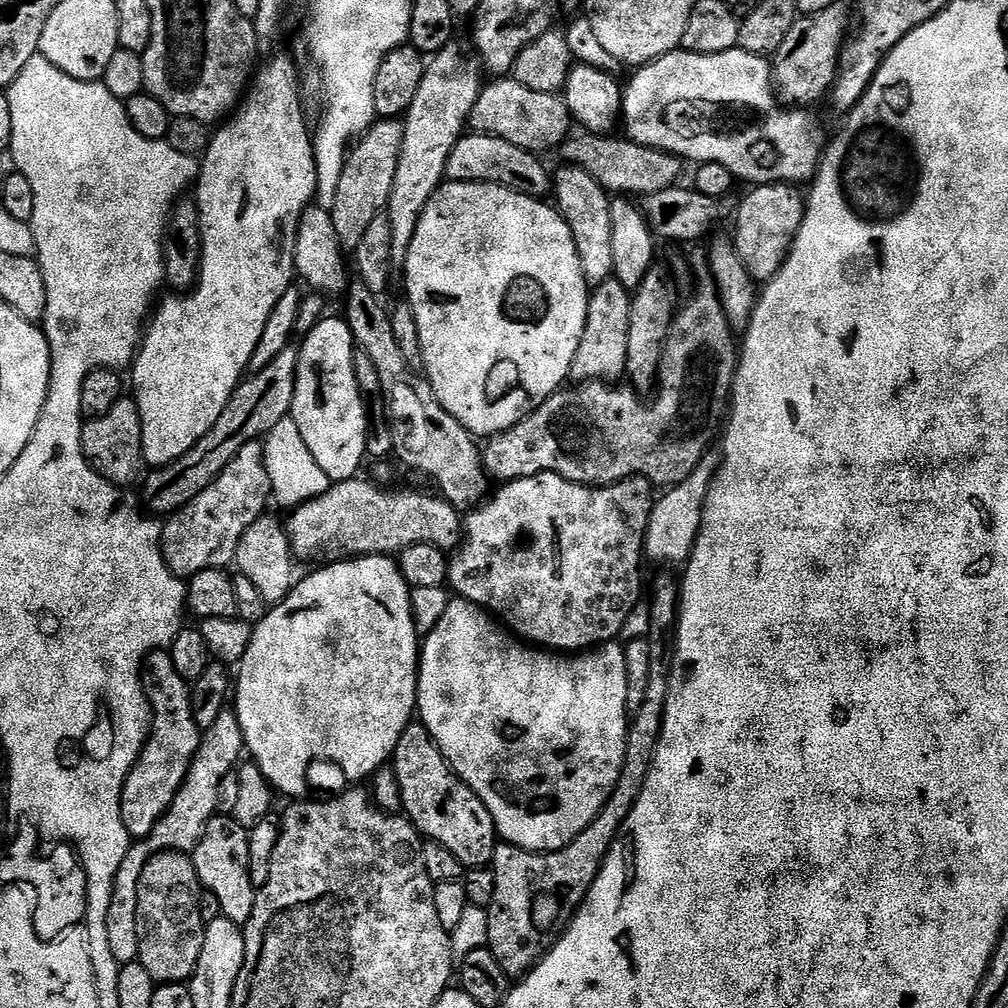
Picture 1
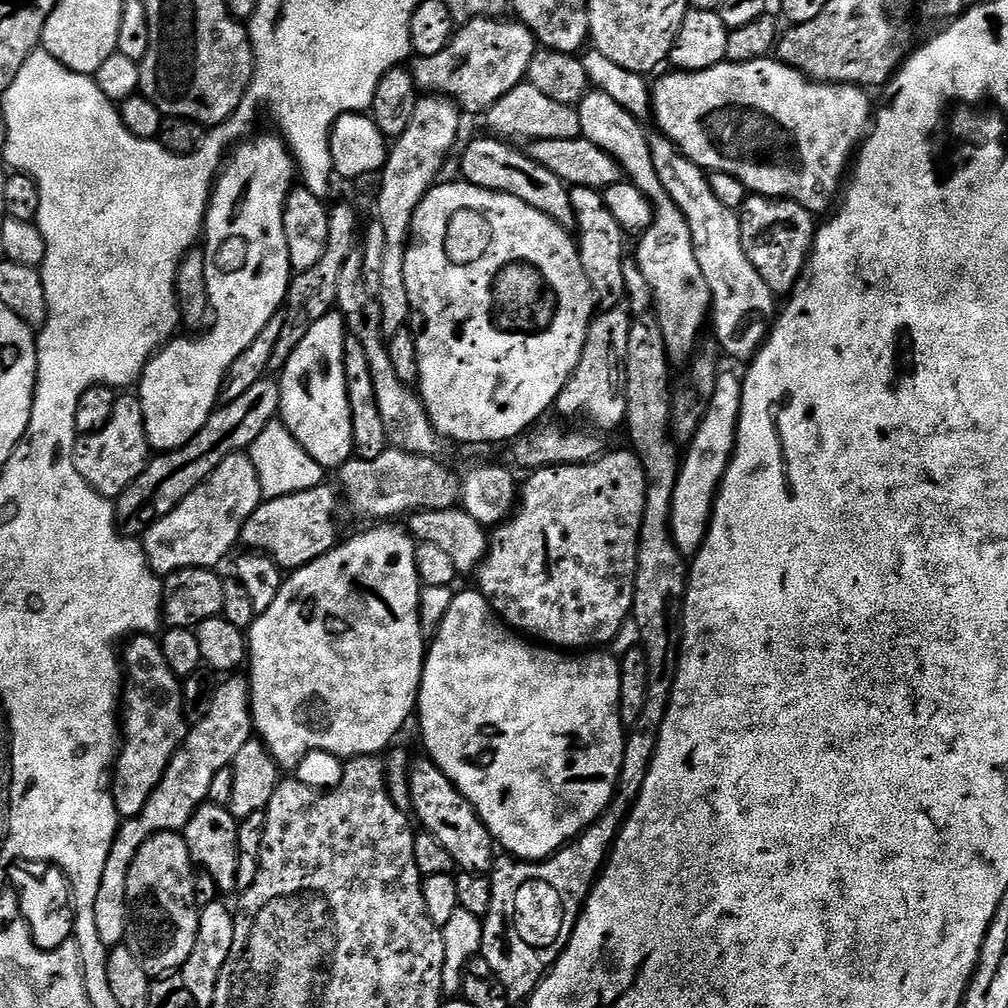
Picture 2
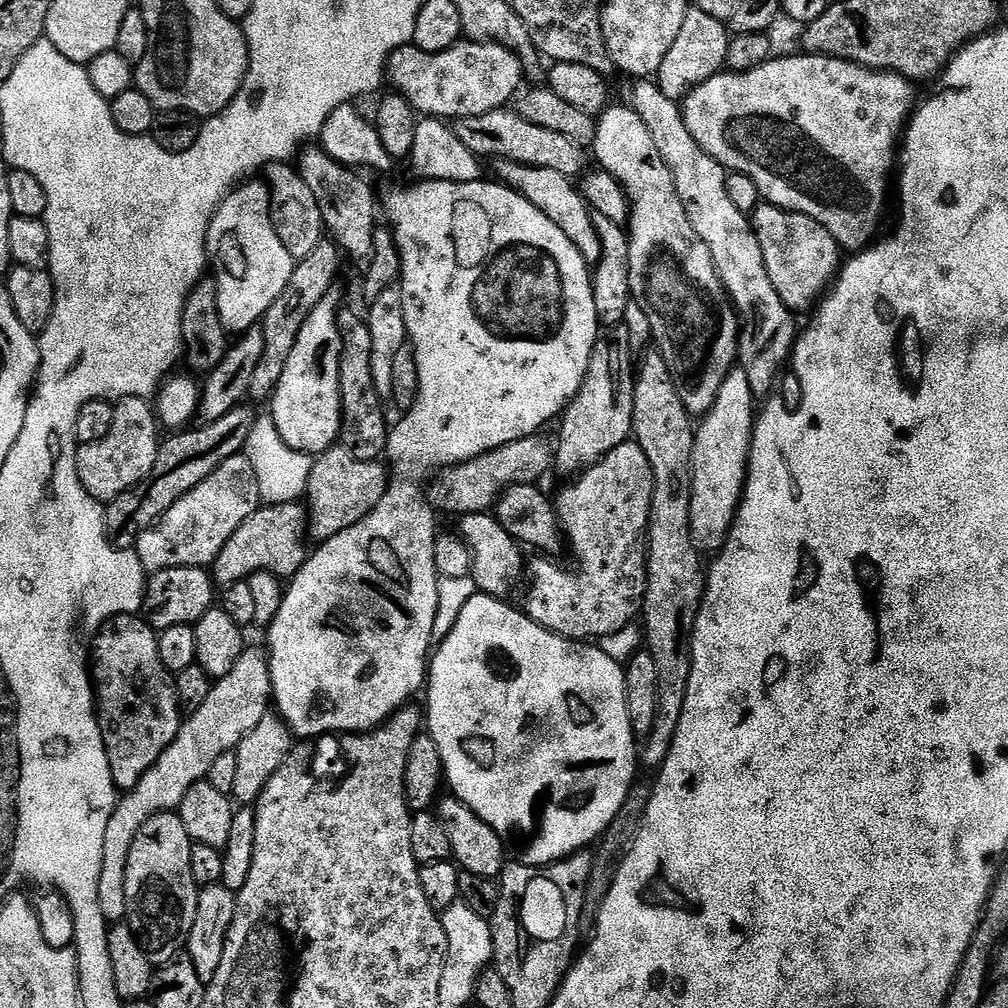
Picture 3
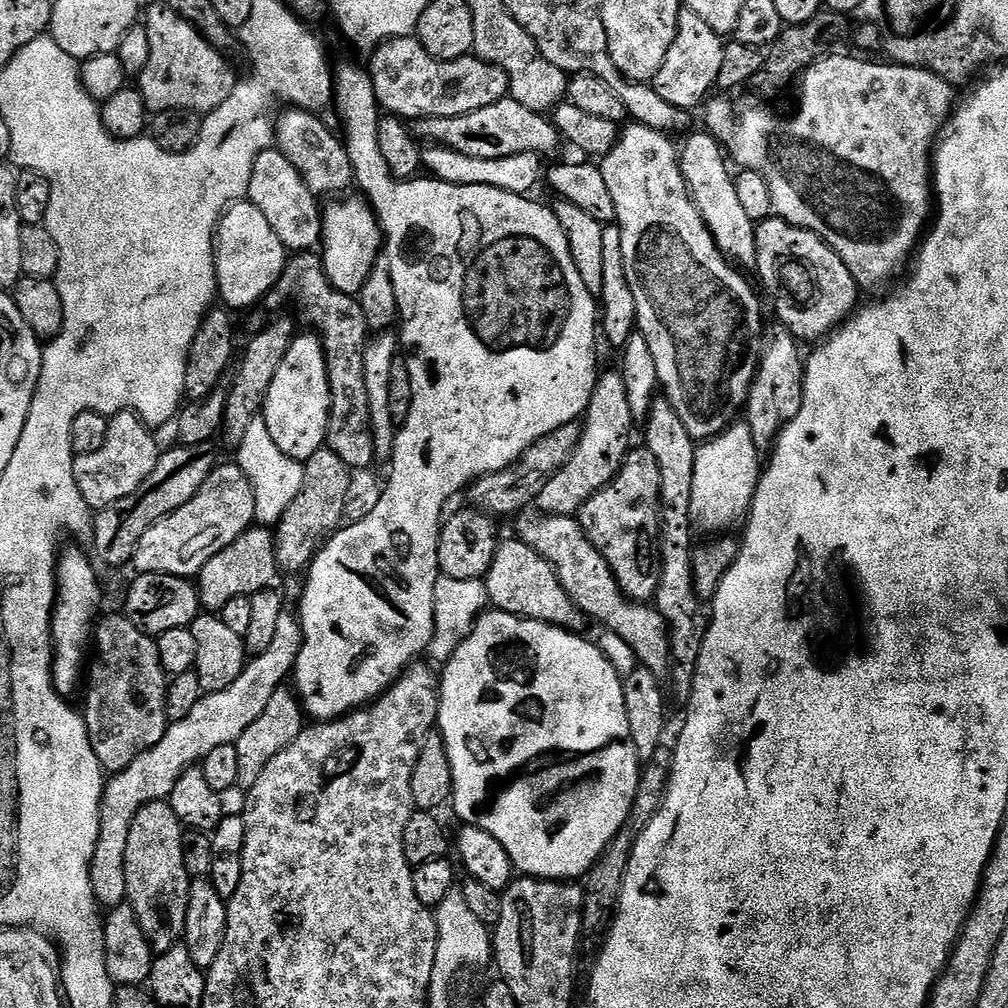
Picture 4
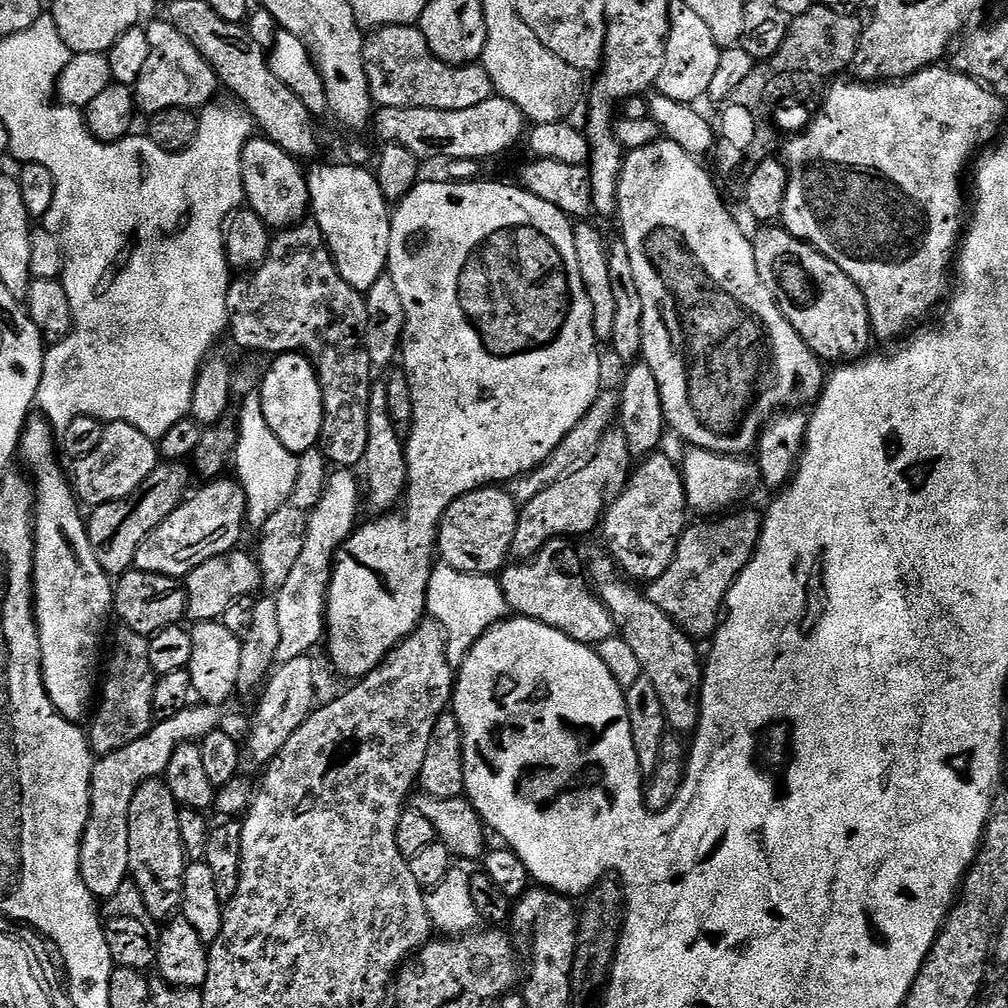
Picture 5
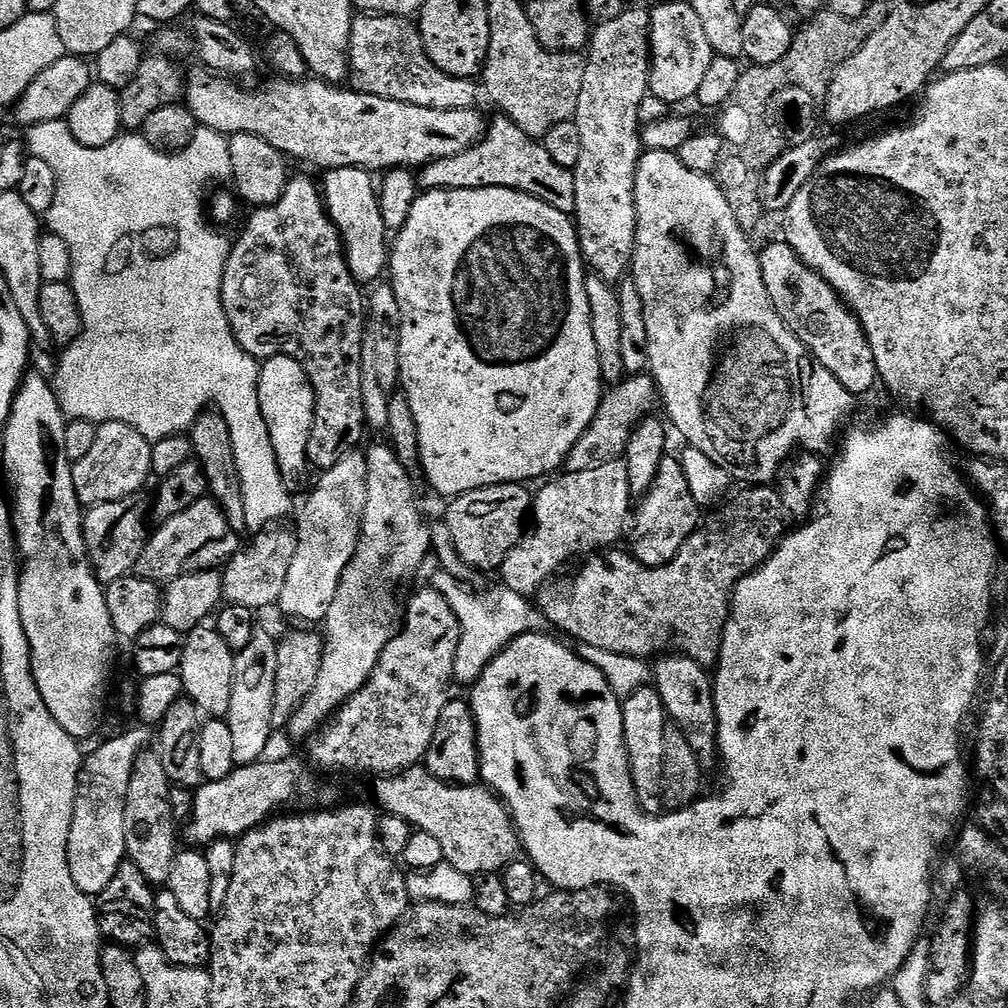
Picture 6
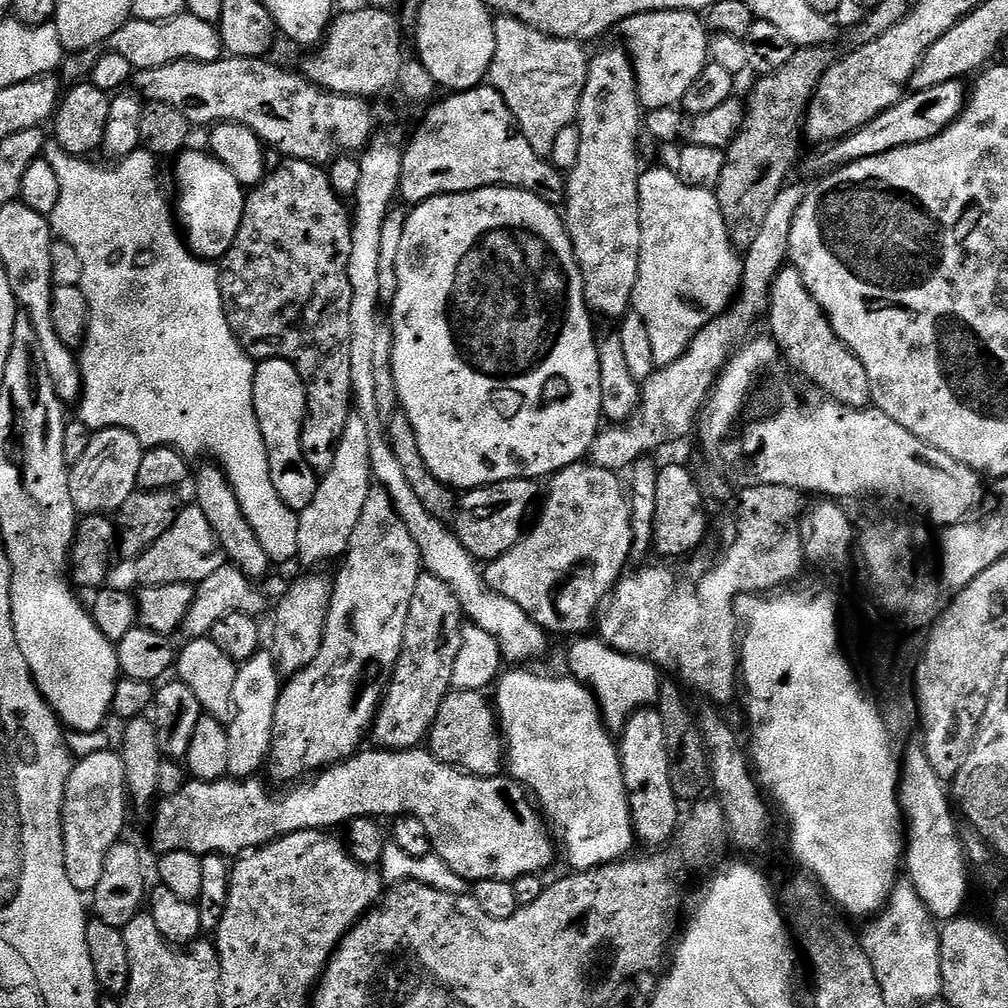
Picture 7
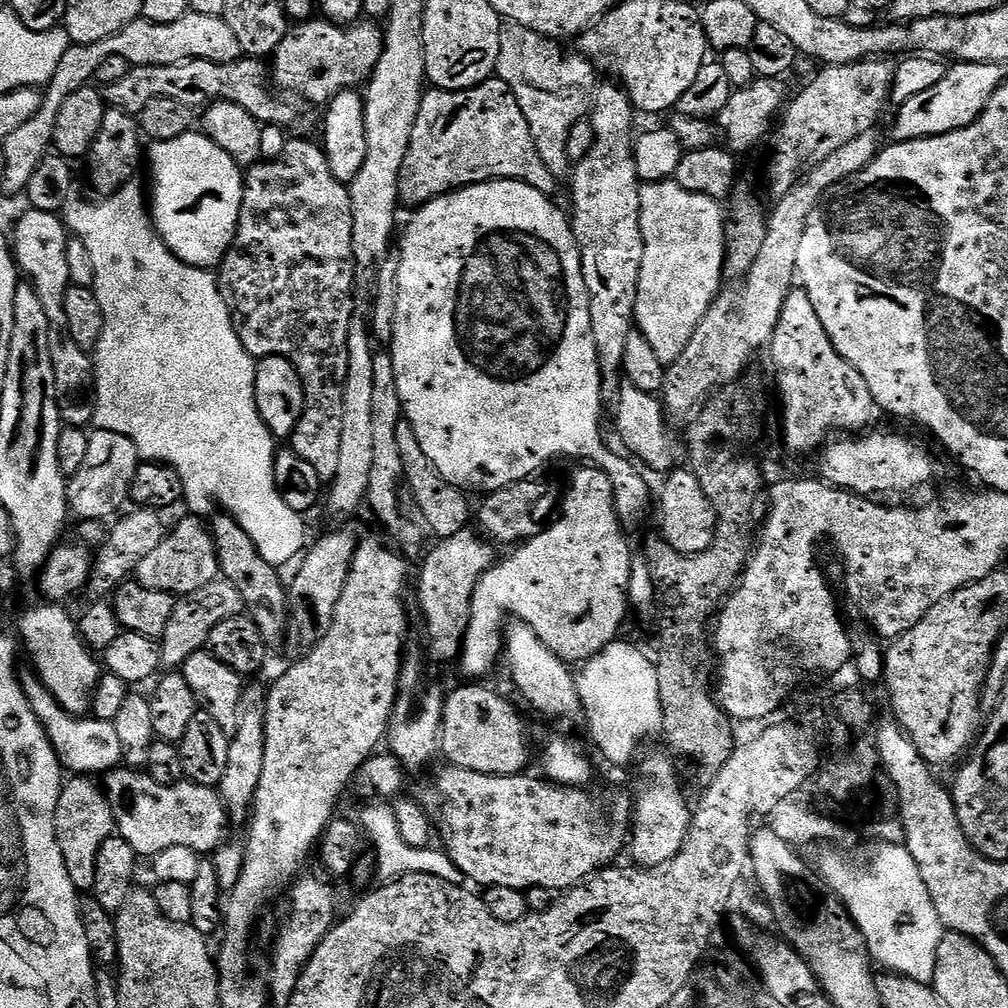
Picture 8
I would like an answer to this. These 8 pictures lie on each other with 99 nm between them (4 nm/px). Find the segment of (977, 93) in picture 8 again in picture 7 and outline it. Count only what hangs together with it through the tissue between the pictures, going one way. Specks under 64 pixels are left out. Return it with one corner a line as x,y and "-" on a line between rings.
951,80
942,82
942,86
934,86
934,90
922,90
905,95
900,103
890,106
890,110
878,114
878,118
874,118
854,134
817,151
820,153
809,162
809,170
824,174
846,164
853,164
878,154
886,154
895,148
903,148
906,144
921,144
934,138
939,132
949,128
964,111
966,107
966,88
964,92
964,86
959,80

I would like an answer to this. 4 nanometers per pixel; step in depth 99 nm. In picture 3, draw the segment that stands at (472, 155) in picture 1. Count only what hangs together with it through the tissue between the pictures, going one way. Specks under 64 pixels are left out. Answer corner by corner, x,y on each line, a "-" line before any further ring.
496,160
494,166
496,166
495,179
499,183
522,193
531,204
538,206
538,210
542,210
542,214
546,214
546,218
550,218
550,222
554,222
554,226
558,226
558,230
562,230
562,234
566,234
570,242
578,246
578,254
582,254
587,264
599,265
604,259
604,251
602,238
596,229
596,216
589,208
583,191
577,185
576,188
572,185
575,184
573,177
558,174
558,170
532,168
529,164
519,164
513,160

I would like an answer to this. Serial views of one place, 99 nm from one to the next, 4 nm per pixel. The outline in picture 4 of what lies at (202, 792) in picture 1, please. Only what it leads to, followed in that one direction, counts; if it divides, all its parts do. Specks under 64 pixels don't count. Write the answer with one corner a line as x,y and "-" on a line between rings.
285,610
278,618
278,631
274,634
274,642
265,652
255,653
245,663
234,686
207,693
186,718
169,723
162,742
146,750
146,754
138,754
138,758
134,758
134,762
130,762
126,770
115,773
105,783
100,807
98,846
94,848
94,858
90,866
90,882
94,886
97,904
111,910
128,899
126,842
130,838
130,826
138,810
155,800
168,800
178,778
182,778
189,766
203,762
210,750
235,744
246,726
252,725
258,719
258,714
266,710
270,698
274,698
276,691
287,681
284,679
293,675
301,643
300,621
293,613
291,616
291,611

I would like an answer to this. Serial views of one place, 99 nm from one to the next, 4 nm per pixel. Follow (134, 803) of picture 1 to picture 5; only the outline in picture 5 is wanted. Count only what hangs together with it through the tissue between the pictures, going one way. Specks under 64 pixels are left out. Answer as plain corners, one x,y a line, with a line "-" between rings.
123,626
117,629
116,645
113,646
112,657
108,660
108,673
105,676
103,673
102,687
98,692
98,707
90,720
90,743
97,757
109,756
114,754
114,750
122,750
122,746
130,746
130,742
138,742
138,738
145,736
154,723
154,688
158,673
154,666
150,666
149,637

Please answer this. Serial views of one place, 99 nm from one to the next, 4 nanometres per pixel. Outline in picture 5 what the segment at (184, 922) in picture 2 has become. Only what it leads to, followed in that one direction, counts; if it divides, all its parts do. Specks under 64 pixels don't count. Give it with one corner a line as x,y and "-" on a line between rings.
160,778
148,780
142,786
138,786
134,802
130,802
128,875
131,883
136,884
138,890
142,890
142,902
146,902
150,914
157,922
175,917
184,903
186,857
182,846
182,834
178,830
180,810
174,794
170,794
170,786

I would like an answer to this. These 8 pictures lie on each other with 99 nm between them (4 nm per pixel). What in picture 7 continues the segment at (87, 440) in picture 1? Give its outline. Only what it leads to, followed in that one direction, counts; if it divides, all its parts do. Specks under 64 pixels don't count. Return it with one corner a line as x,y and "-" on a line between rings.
102,428
93,435
86,454
71,465
68,473
70,498
77,513
84,516
119,513
122,502
137,492
138,470
146,449
130,430
121,428

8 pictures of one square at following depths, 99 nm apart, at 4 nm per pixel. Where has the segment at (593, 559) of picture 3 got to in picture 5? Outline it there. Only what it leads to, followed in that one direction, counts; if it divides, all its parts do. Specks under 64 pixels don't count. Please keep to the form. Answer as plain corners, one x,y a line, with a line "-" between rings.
657,450
633,467
628,485
604,513
602,533
608,539
607,551
620,568
625,573
628,571
633,581
651,582
662,578
670,562
674,562
678,542
689,523
690,509
681,465
677,461
675,464
664,450

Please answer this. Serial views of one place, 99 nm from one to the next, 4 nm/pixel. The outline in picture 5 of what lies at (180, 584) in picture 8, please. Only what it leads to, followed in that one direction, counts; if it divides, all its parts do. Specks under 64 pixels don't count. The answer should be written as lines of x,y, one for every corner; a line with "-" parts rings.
221,478
209,480
180,504
162,526
158,526
138,546
134,565
137,572
166,574
177,578
186,578
202,562
215,556
223,556
235,549
240,535
246,529
248,518
247,495
243,484
235,479

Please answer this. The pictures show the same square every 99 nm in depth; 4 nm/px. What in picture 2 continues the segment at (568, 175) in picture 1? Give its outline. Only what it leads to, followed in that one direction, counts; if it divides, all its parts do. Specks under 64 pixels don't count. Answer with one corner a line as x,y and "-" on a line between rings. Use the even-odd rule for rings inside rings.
595,188
571,189
572,205
576,211
576,227
578,235
578,251
582,270
588,275
589,284
595,286
594,296
604,303
605,309
617,307
625,299
624,295
624,227
610,214
603,195
-
600,284
600,285
599,285

